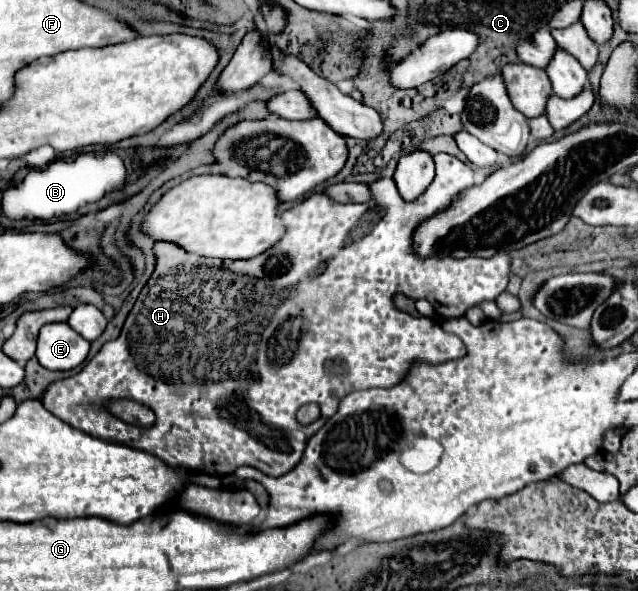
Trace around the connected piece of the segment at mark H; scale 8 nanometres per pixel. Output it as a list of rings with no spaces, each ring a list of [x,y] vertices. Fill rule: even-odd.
[[[436,154],[434,162],[436,162],[436,176],[434,176],[432,184],[426,188],[426,194],[422,194],[422,198],[418,198],[414,202],[406,202],[406,200],[400,198],[398,188],[396,188],[392,178],[380,178],[380,180],[372,182],[370,184],[370,196],[372,198],[370,198],[370,202],[364,202],[364,204],[338,204],[338,202],[332,202],[330,198],[326,198],[324,194],[306,196],[294,208],[280,214],[280,218],[284,222],[284,236],[280,238],[280,242],[276,242],[270,250],[266,250],[264,254],[260,254],[256,258],[250,258],[250,260],[222,260],[222,264],[216,268],[216,266],[212,266],[210,258],[200,258],[200,256],[194,256],[194,254],[186,254],[176,244],[170,244],[170,242],[154,244],[154,248],[152,248],[152,252],[156,256],[154,272],[148,280],[148,284],[142,288],[134,308],[130,310],[120,336],[116,340],[106,342],[102,346],[102,350],[82,368],[82,372],[50,384],[44,392],[42,404],[46,406],[46,410],[50,410],[54,416],[62,418],[66,424],[70,424],[74,428],[78,428],[78,430],[82,430],[82,432],[86,432],[94,438],[102,438],[106,442],[118,442],[118,444],[126,444],[130,448],[154,454],[154,456],[162,458],[162,462],[166,462],[166,466],[184,468],[184,470],[190,470],[190,472],[206,472],[206,474],[228,476],[236,470],[236,464],[242,464],[242,466],[254,466],[260,472],[264,472],[266,476],[274,476],[274,478],[284,476],[286,472],[290,472],[300,462],[302,452],[306,448],[306,440],[310,436],[314,436],[330,416],[336,414],[338,404],[346,394],[350,394],[354,390],[366,390],[366,388],[396,386],[396,382],[404,380],[406,374],[410,372],[412,364],[416,364],[416,362],[442,364],[442,362],[458,360],[458,358],[466,356],[466,346],[456,334],[450,334],[450,332],[442,330],[442,326],[432,318],[412,318],[410,314],[400,312],[392,302],[394,294],[404,294],[412,300],[426,298],[428,302],[432,302],[434,310],[442,318],[460,318],[460,316],[466,314],[468,308],[472,308],[472,306],[476,306],[478,302],[484,302],[484,300],[496,300],[496,296],[506,290],[508,272],[510,272],[510,257],[506,250],[498,250],[494,254],[498,254],[498,256],[494,256],[494,260],[484,260],[488,258],[474,258],[474,256],[464,258],[464,260],[456,260],[456,258],[426,258],[426,260],[422,260],[414,254],[414,250],[412,250],[412,232],[416,230],[416,226],[422,220],[426,220],[430,214],[436,214],[438,210],[446,208],[458,196],[458,192],[462,192],[464,188],[474,184],[472,168],[466,166],[464,162],[460,162],[456,156]],[[112,398],[128,398],[128,400],[134,400],[134,402],[140,402],[140,404],[148,406],[156,414],[156,424],[150,426],[150,428],[126,426],[122,420],[114,418],[112,414],[108,414],[102,408],[106,404],[106,400],[112,400]],[[308,402],[316,402],[322,410],[322,416],[314,424],[302,426],[296,420],[296,410],[300,408],[300,404],[308,404]]]

